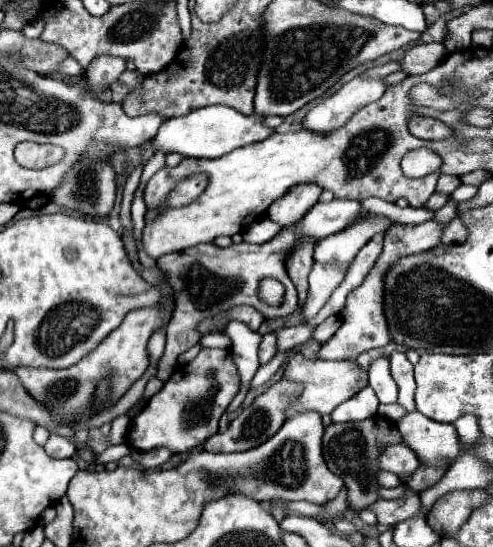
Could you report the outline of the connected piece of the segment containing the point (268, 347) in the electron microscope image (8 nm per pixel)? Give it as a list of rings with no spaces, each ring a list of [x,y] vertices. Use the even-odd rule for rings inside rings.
[[[268,332],[268,334],[264,336],[262,344],[260,344],[260,364],[268,364],[268,362],[276,356],[276,352],[278,352],[274,334],[276,334],[276,332]]]

